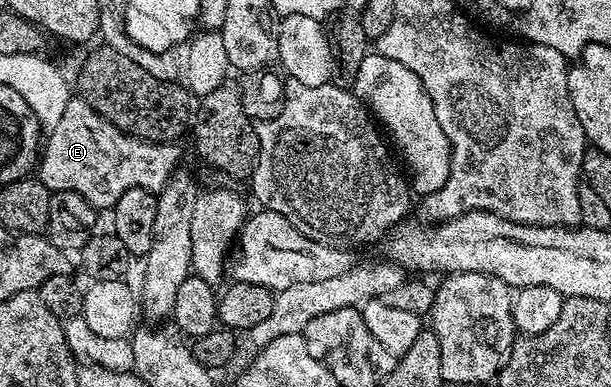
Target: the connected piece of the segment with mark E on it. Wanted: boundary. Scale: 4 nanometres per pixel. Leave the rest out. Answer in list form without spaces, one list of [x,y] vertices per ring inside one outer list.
[[[71,98],[64,106],[60,122],[49,129],[40,159],[36,165],[37,179],[49,192],[72,191],[82,195],[95,210],[113,209],[124,190],[143,188],[155,194],[161,192],[170,175],[179,167],[178,144],[139,140],[121,132],[108,122],[88,102]]]

